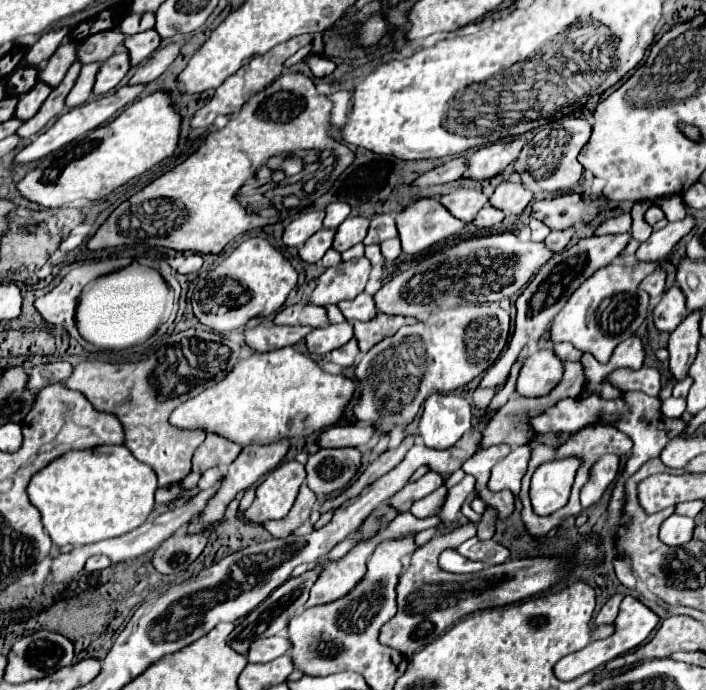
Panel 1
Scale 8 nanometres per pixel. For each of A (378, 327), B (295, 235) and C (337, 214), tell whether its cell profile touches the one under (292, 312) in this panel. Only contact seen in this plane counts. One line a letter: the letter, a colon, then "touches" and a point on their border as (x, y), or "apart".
A: apart
B: apart
C: apart

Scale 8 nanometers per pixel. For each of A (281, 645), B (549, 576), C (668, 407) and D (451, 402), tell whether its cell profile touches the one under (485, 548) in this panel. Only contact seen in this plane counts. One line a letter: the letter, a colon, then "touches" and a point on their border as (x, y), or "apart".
A: apart
B: touches (464, 541)
C: apart
D: apart

